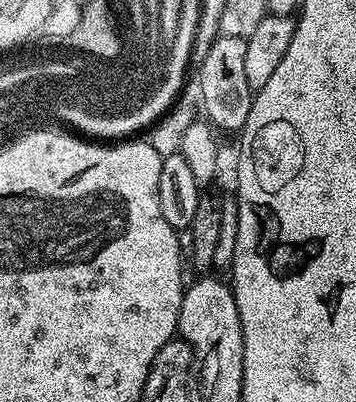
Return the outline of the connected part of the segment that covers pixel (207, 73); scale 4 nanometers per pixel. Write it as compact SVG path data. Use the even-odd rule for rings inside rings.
M221 34L213 41L206 57L199 62L197 77L203 92L203 114L217 130L238 133L249 118L253 92L246 81L246 39Z

